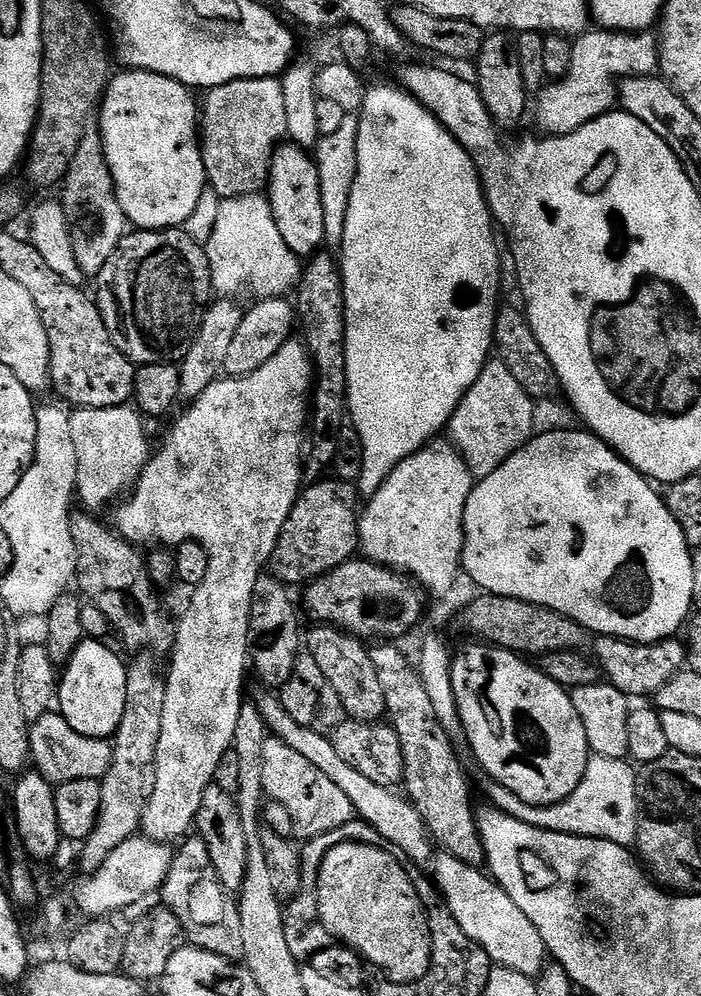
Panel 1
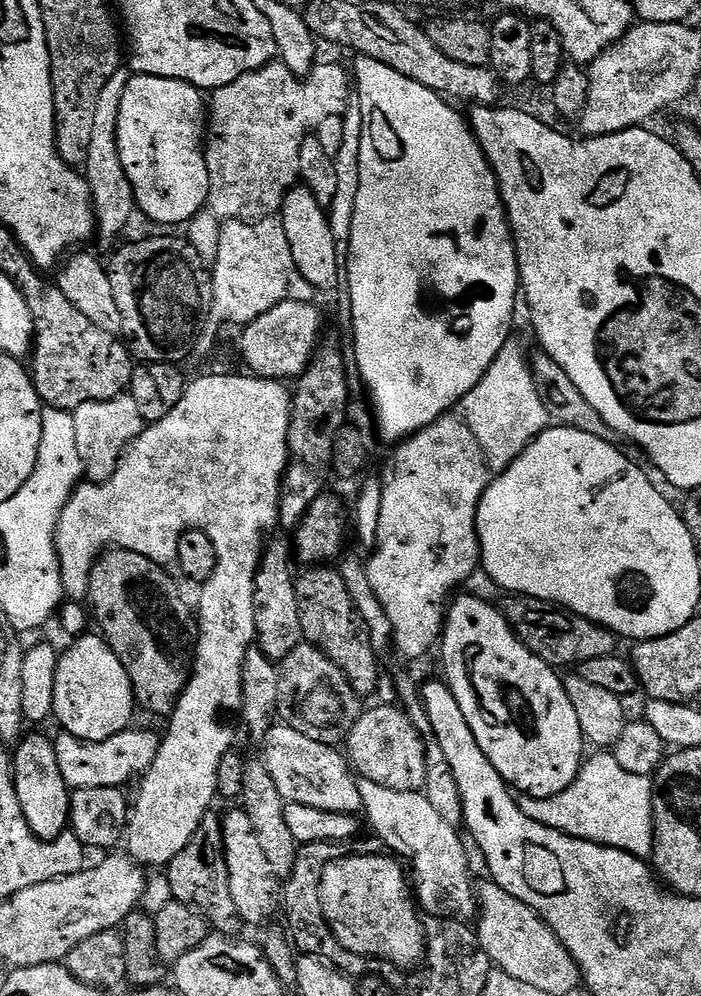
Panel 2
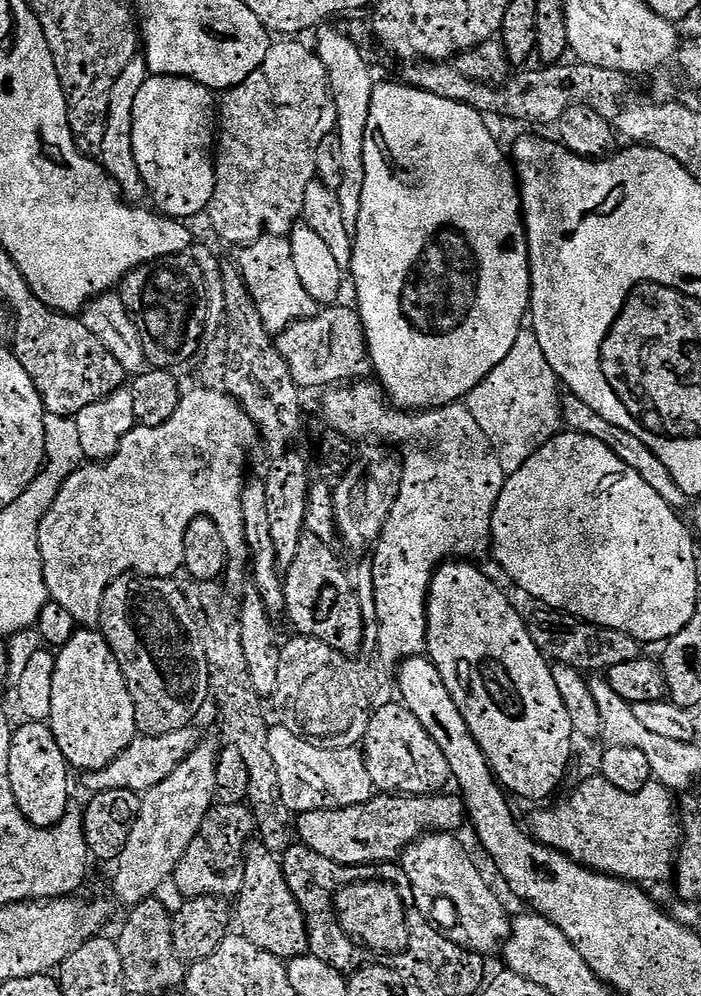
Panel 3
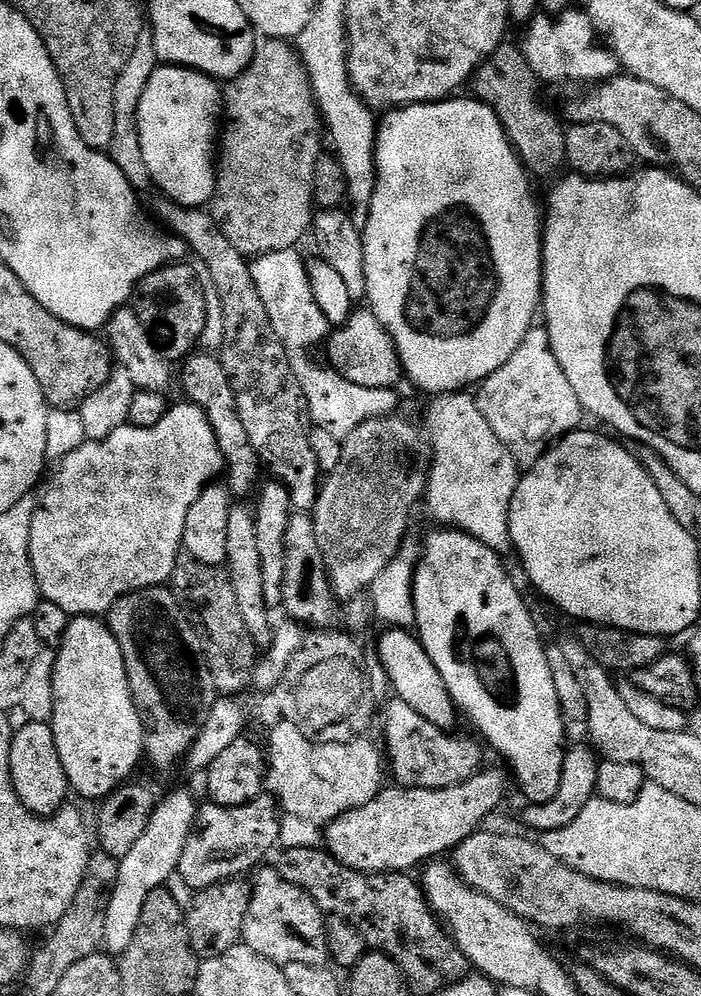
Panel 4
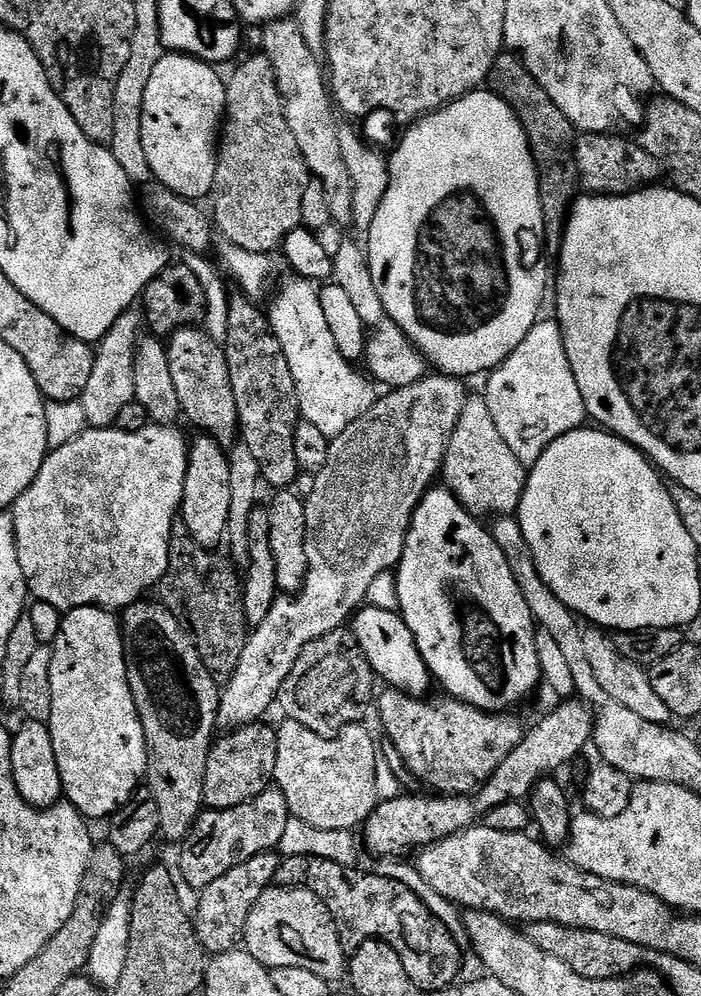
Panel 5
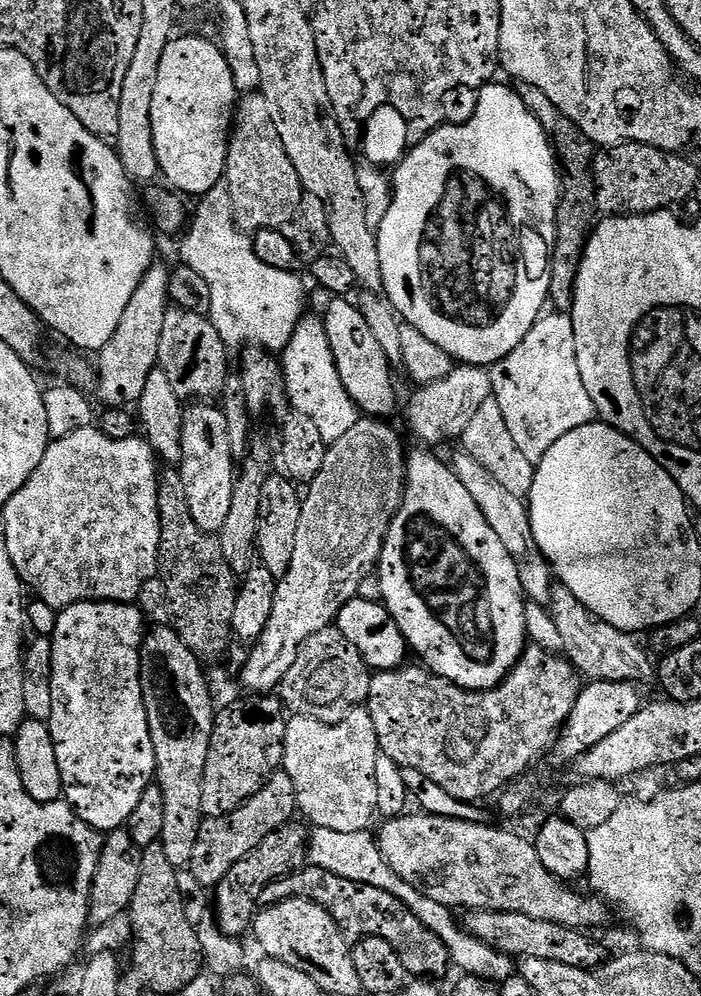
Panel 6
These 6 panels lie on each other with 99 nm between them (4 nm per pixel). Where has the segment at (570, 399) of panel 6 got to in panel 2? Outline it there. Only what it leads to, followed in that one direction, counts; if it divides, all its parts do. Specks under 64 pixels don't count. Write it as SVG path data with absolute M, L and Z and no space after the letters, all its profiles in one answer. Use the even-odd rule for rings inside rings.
M509 338L502 346L502 350L498 350L494 362L490 362L482 379L463 396L458 405L458 412L464 424L474 434L474 438L478 438L489 465L496 470L503 470L512 464L517 457L523 454L527 444L534 437L539 436L550 424L549 409L532 380L532 371L528 369L528 361L529 357L526 352L524 356L523 346L516 341L516 338Z

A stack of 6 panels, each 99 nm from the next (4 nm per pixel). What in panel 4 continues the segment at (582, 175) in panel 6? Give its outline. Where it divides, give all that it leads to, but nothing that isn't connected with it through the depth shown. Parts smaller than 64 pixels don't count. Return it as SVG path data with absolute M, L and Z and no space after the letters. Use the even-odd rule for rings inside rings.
M511 42L500 44L495 54L477 68L470 81L470 88L476 91L473 92L475 99L492 107L508 135L508 141L519 150L518 155L525 169L533 177L555 177L555 172L566 164L566 128L562 120L560 125L559 118L540 101L540 87L540 77L524 57L523 51Z

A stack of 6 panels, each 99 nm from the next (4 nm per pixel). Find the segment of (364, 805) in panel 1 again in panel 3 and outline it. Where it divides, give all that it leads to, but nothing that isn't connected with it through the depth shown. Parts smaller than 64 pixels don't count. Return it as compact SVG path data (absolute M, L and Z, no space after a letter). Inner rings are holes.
M433 832L421 836L405 850L402 865L412 887L412 898L417 910L436 920L440 927L437 929L458 946L477 954L499 953L513 933L513 921L471 854L456 838L446 832Z

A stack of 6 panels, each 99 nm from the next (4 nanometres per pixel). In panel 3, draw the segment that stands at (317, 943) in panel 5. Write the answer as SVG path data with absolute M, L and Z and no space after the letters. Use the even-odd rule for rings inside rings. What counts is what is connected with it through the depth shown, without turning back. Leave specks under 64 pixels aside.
M262 846L247 849L242 890L234 900L234 920L247 940L280 960L287 962L295 956L309 955L306 922L294 894L290 894L290 886L286 886L283 863L277 853Z

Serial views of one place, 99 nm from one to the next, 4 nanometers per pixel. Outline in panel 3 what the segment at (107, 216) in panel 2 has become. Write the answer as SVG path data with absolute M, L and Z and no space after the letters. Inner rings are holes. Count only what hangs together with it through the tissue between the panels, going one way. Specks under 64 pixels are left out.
M137 54L118 74L118 82L114 82L114 90L110 90L110 106L108 107L108 120L104 124L102 146L98 153L101 166L108 172L108 176L116 183L116 191L127 203L140 206L149 199L150 193L142 174L138 170L138 162L134 158L134 142L132 141L132 114L134 112L134 98L138 98L138 90L149 78L148 64L143 55Z

